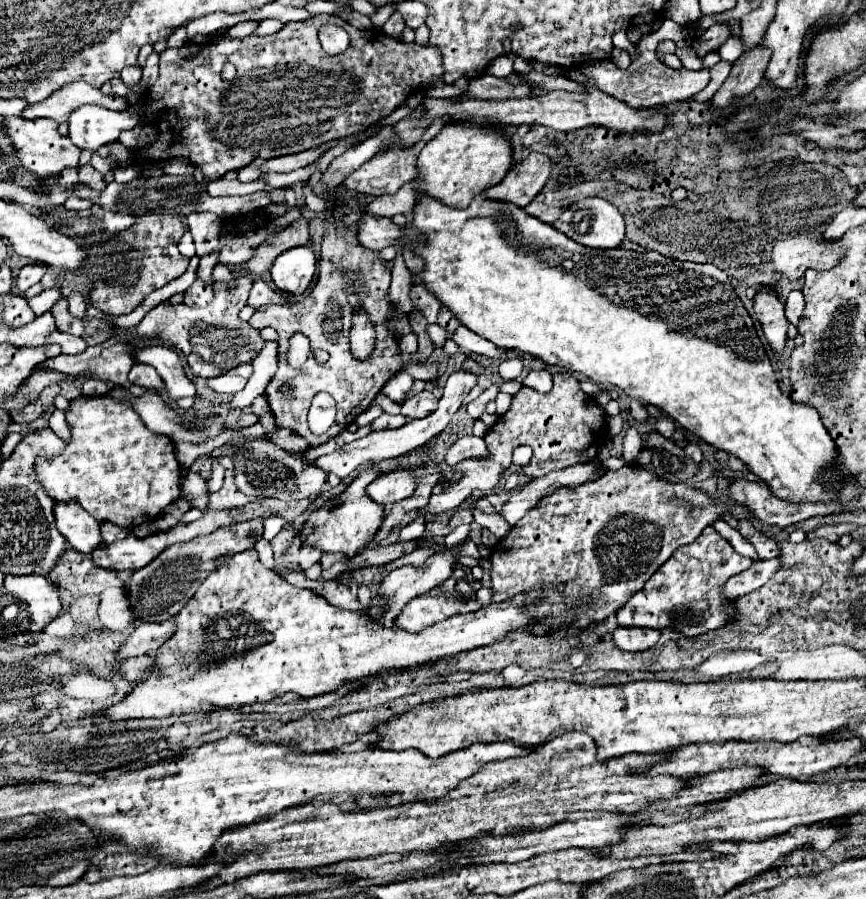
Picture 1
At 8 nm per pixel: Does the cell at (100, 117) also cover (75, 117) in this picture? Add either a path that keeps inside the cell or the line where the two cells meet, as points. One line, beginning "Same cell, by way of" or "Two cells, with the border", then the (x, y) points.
Same cell, by way of (88, 114)

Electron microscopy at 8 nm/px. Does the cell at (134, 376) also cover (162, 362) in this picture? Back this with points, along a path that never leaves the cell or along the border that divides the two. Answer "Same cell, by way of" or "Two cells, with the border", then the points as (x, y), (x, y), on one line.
Two cells, with the border (136, 363), (151, 365), (157, 371), (157, 374), (159, 374), (159, 376), (163, 379), (164, 382), (163, 391)

